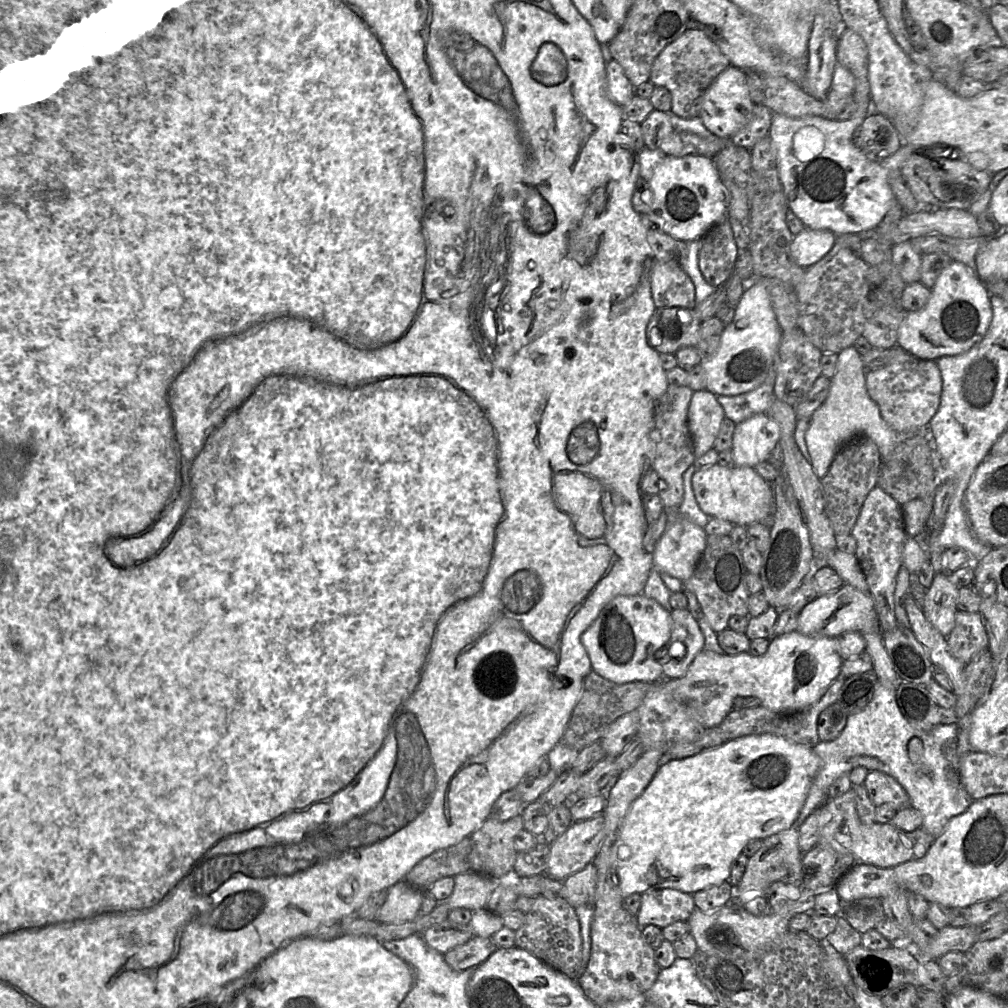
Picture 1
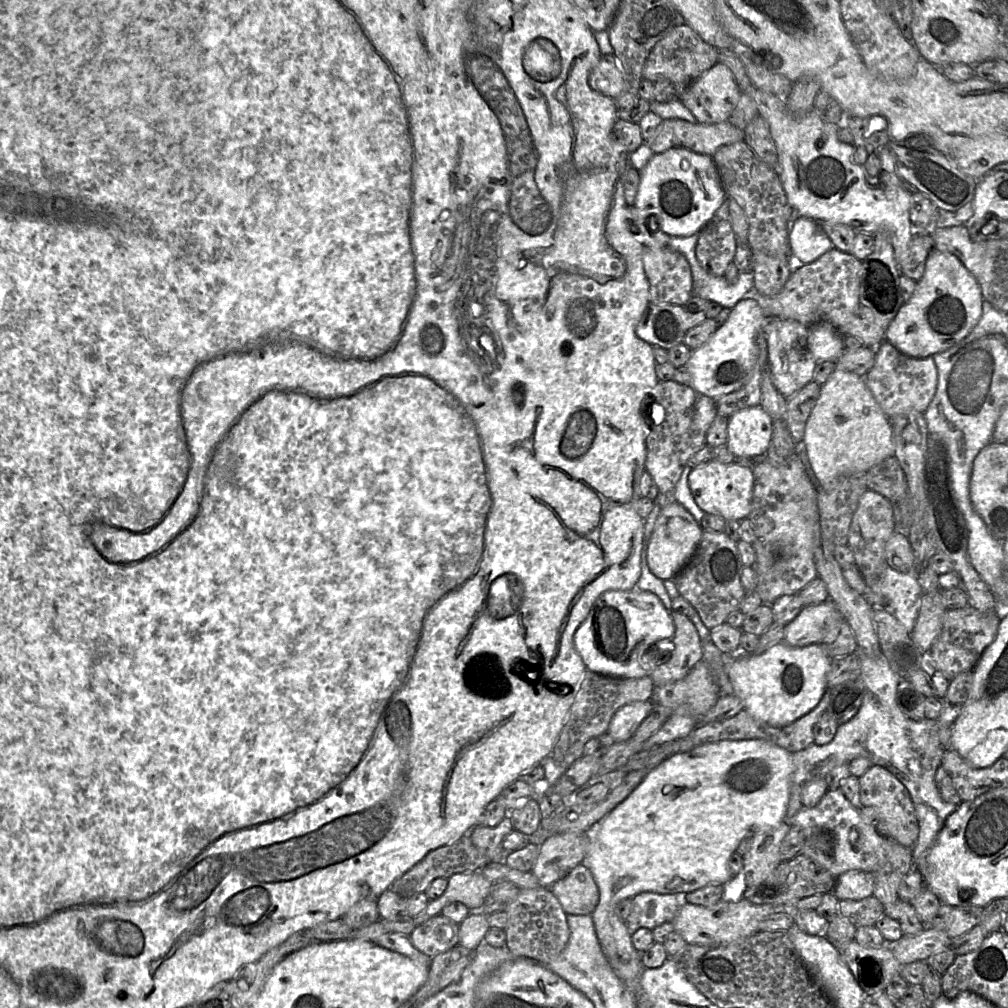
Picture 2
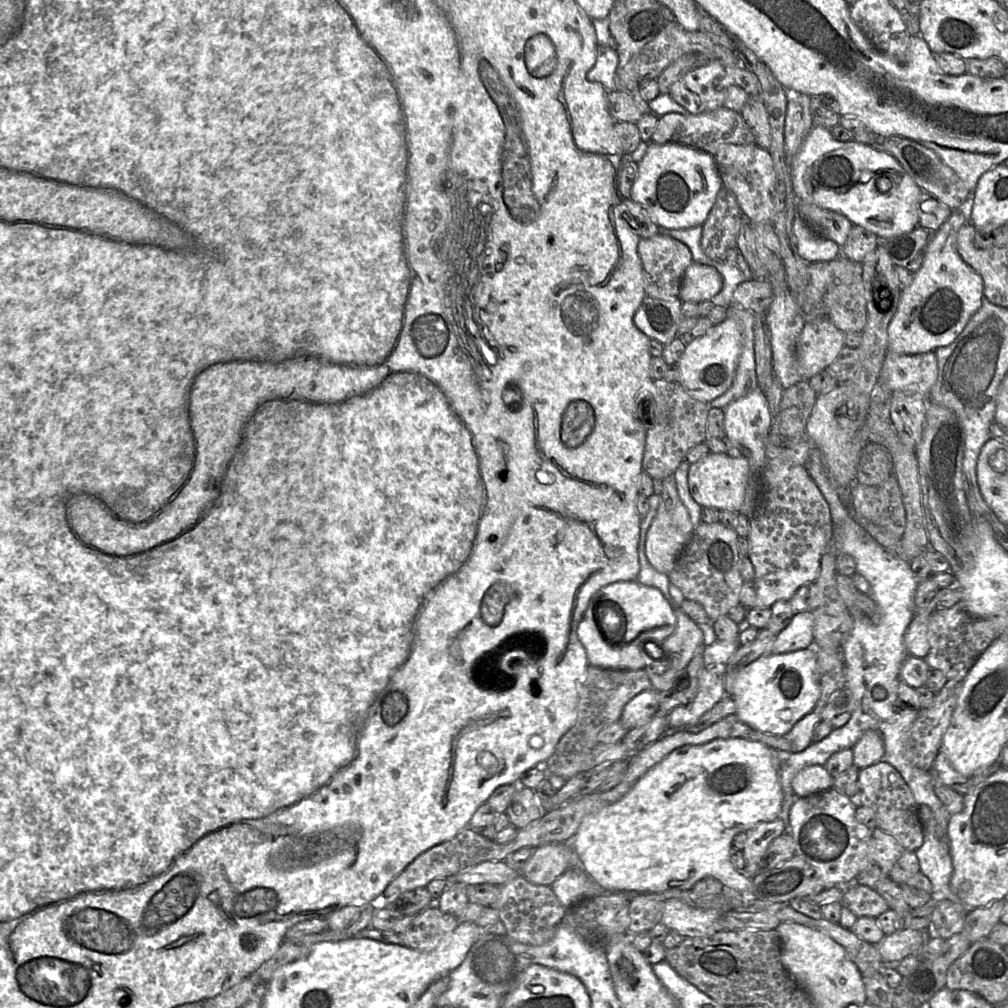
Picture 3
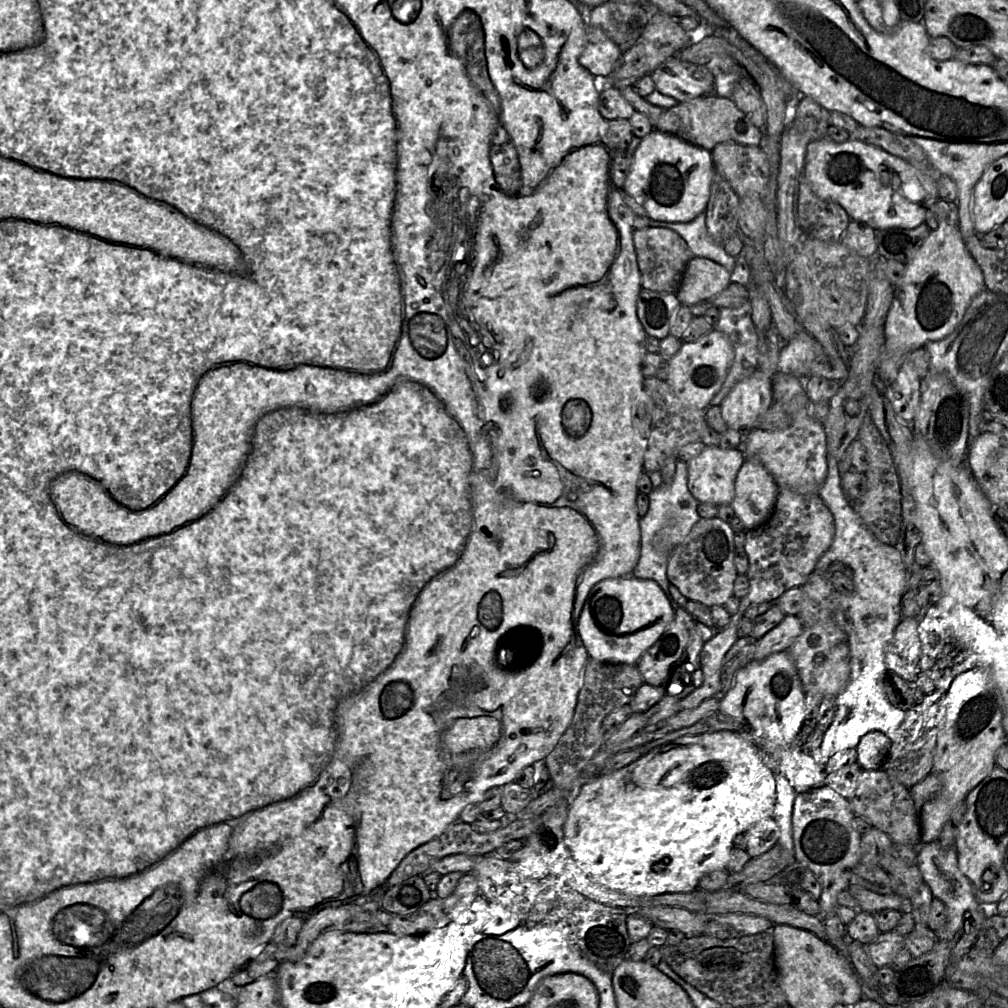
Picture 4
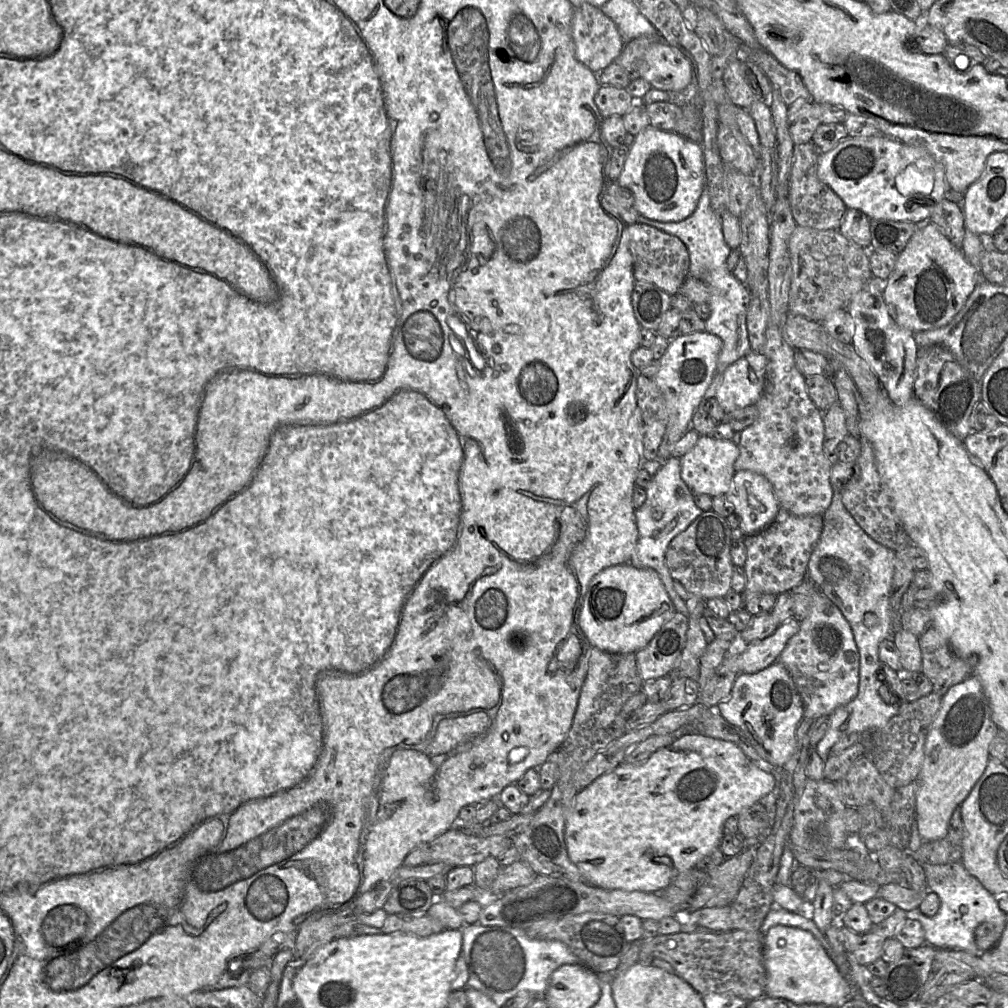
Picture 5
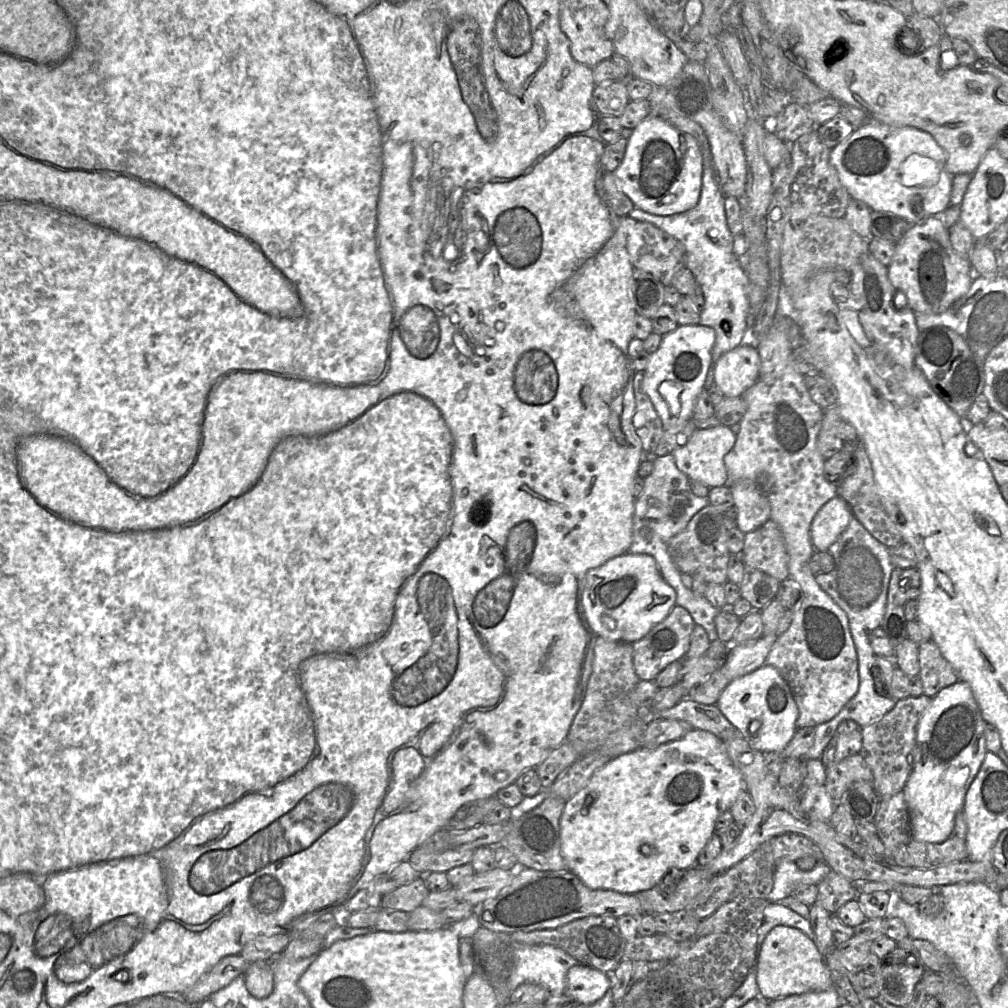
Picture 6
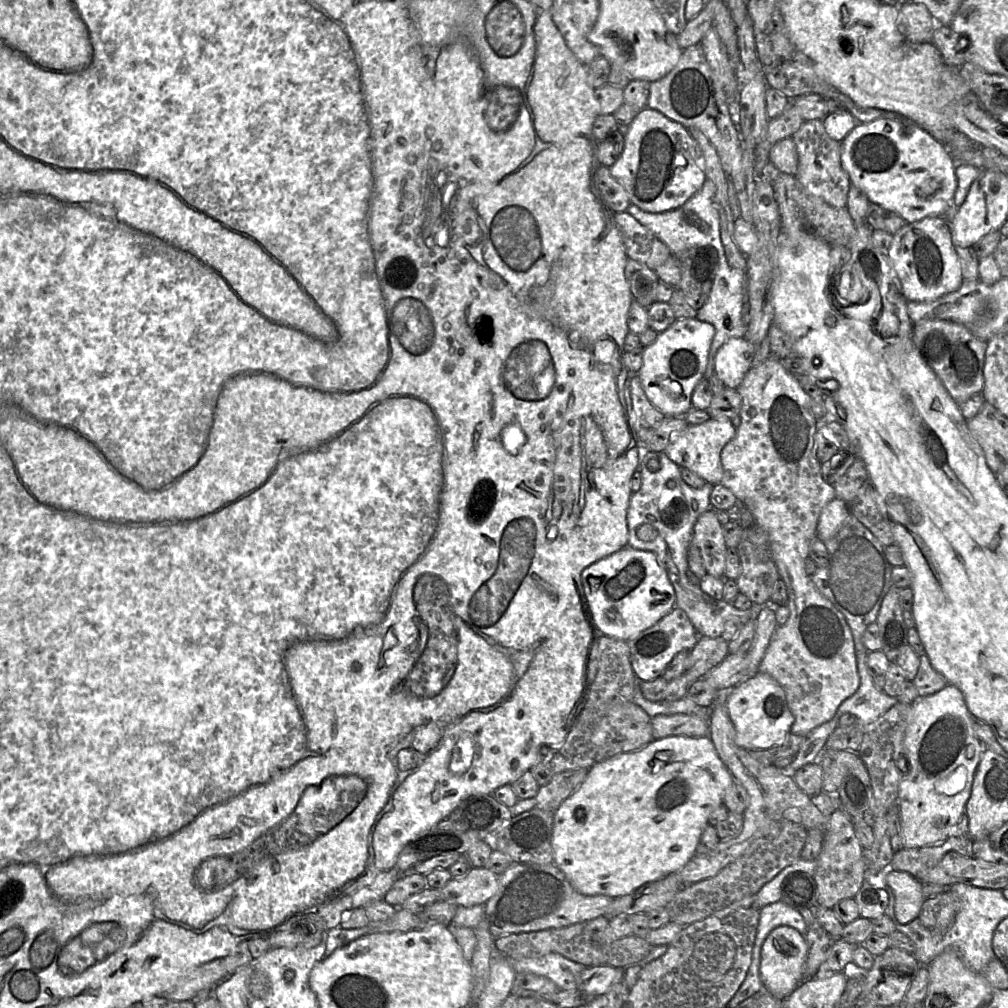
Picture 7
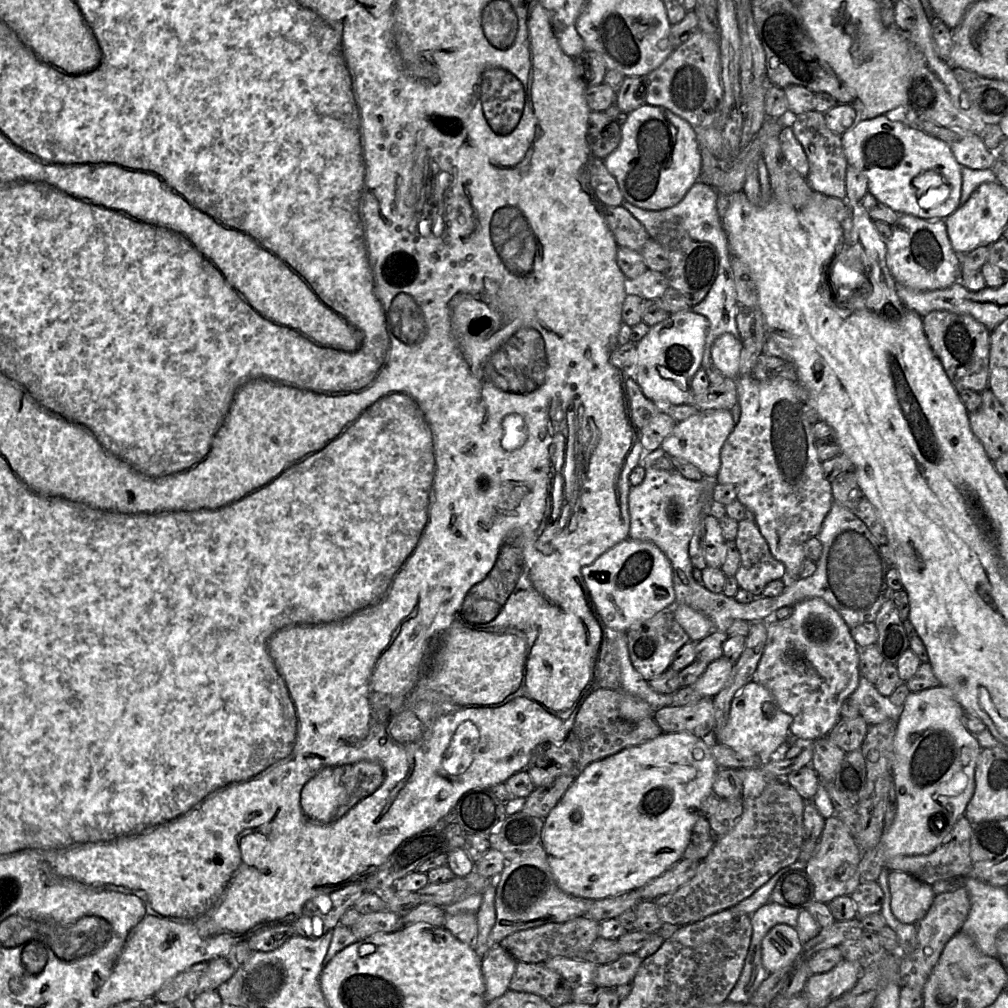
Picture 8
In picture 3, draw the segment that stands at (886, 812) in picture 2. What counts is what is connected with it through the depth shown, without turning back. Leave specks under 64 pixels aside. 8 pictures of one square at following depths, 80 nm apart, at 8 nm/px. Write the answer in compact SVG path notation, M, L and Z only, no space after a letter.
M885 761L859 769L857 793L852 798L857 806L871 808L876 817L877 827L894 837L908 851L916 851L923 843L924 833L920 807L910 787L901 774Z

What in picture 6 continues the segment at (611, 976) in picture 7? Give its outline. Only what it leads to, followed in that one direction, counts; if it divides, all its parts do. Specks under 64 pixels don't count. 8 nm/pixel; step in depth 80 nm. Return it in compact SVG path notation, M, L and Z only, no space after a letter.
M578 963L571 967L566 975L565 995L573 997L581 1005L591 1005L602 998L611 989L611 979L605 972Z

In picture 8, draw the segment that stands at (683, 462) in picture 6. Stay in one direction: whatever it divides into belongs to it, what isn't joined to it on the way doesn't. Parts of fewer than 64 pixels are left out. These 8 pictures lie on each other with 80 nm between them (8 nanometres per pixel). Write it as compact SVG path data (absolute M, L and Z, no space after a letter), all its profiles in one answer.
M729 410L699 411L677 422L672 432L661 443L662 450L696 466L704 476L716 476L720 469L721 447L735 424Z

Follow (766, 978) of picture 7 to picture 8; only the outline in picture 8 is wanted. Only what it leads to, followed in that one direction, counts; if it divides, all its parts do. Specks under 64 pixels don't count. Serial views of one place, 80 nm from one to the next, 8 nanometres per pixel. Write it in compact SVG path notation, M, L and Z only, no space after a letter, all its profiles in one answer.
M777 924L762 940L762 964L772 974L793 965L801 949L797 931L787 924Z

